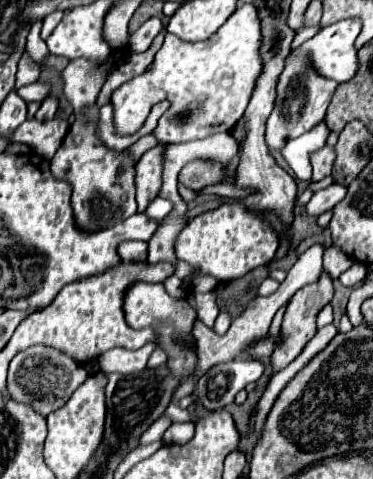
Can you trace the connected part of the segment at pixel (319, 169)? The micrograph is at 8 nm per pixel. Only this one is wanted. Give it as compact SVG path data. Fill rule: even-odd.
M322 147L320 151L312 153L310 161L312 161L312 167L314 167L314 175L312 175L312 181L320 181L324 177L328 177L332 173L332 163L336 159L336 153L332 147Z

